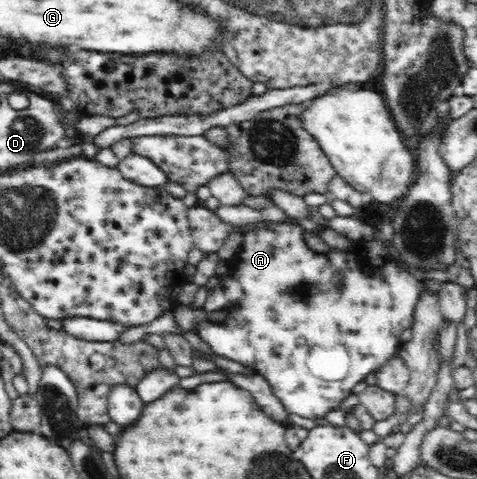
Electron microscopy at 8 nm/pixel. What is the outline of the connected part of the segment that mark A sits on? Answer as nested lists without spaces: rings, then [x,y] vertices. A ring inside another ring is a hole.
[[[292,219],[283,222],[262,222],[254,229],[246,230],[243,233],[244,241],[242,241],[241,249],[236,253],[237,256],[234,259],[235,268],[225,278],[220,278],[221,282],[215,288],[209,290],[203,306],[206,313],[224,311],[226,307],[228,313],[226,313],[224,321],[202,320],[197,325],[195,332],[210,345],[211,350],[216,355],[222,355],[222,357],[241,363],[247,368],[256,369],[256,373],[260,373],[272,385],[274,395],[278,395],[278,399],[282,401],[282,405],[286,407],[288,413],[296,413],[300,417],[308,417],[314,420],[323,418],[328,411],[341,409],[342,401],[353,394],[352,389],[356,383],[360,383],[366,379],[366,376],[375,373],[385,361],[392,359],[400,351],[400,347],[403,345],[400,334],[405,329],[412,327],[414,309],[418,299],[420,299],[423,282],[416,280],[408,271],[400,269],[396,263],[384,265],[382,269],[376,271],[376,275],[364,275],[364,271],[360,269],[360,257],[356,253],[342,253],[342,251],[314,253],[310,247],[306,247],[304,231],[304,224]]]

